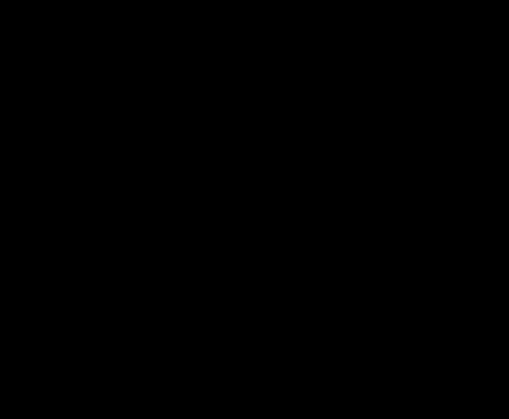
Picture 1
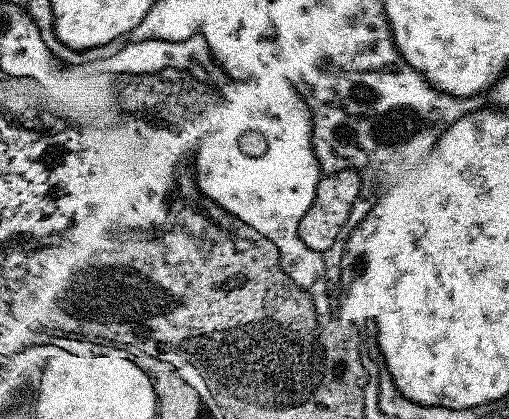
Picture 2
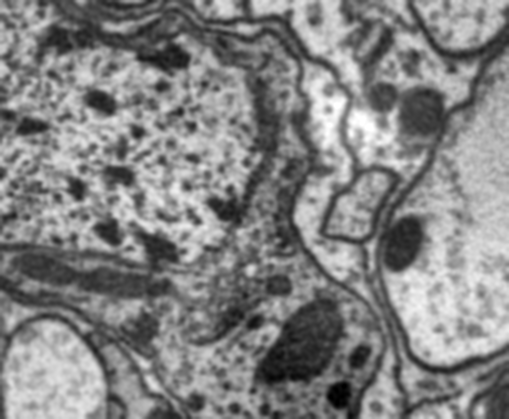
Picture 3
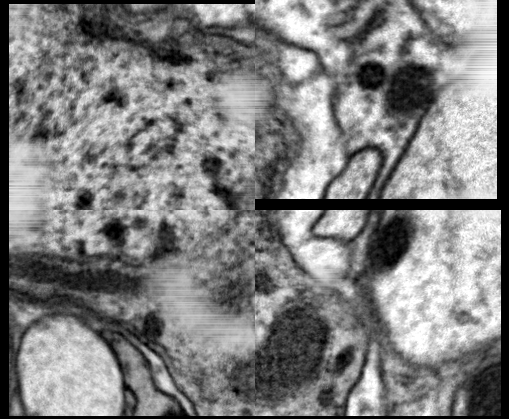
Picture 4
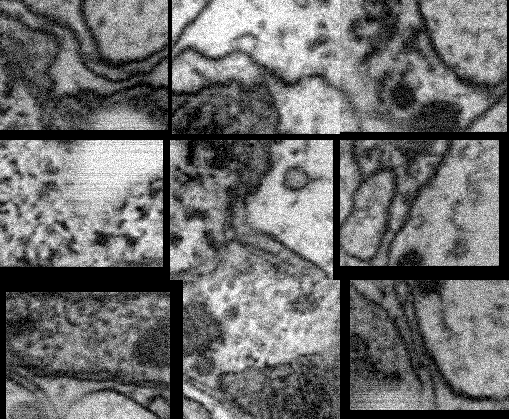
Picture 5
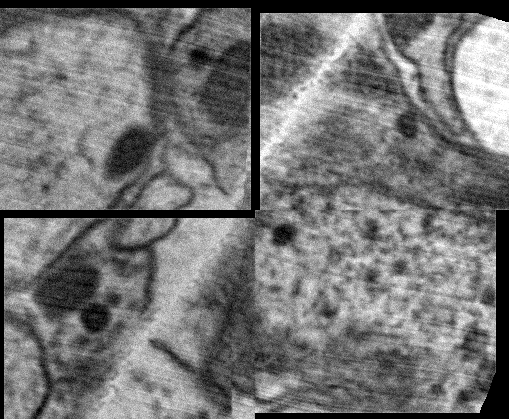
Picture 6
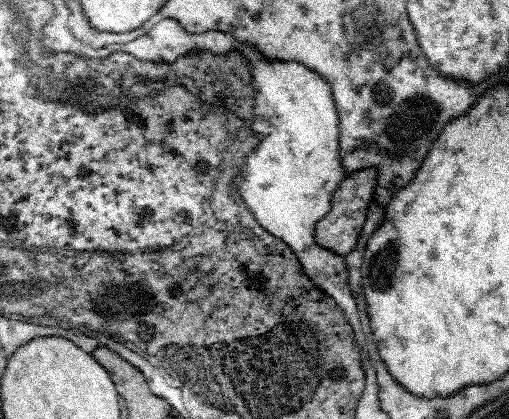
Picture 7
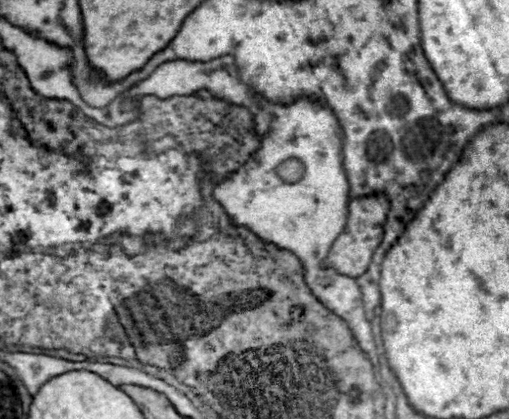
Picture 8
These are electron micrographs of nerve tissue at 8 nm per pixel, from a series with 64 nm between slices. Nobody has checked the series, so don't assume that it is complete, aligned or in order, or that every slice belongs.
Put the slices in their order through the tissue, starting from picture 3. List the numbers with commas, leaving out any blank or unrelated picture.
3, 4, 6, 7, 5, 2, 8

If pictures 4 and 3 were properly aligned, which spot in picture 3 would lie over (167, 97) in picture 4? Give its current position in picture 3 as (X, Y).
(159, 104)

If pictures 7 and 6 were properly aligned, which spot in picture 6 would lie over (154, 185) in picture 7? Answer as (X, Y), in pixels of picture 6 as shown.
(332, 234)

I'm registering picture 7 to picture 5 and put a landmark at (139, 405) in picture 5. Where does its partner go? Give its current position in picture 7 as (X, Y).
(86, 357)

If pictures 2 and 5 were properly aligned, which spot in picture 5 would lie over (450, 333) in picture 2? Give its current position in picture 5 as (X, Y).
(491, 334)

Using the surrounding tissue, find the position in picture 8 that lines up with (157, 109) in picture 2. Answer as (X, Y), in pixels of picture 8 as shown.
(195, 131)

